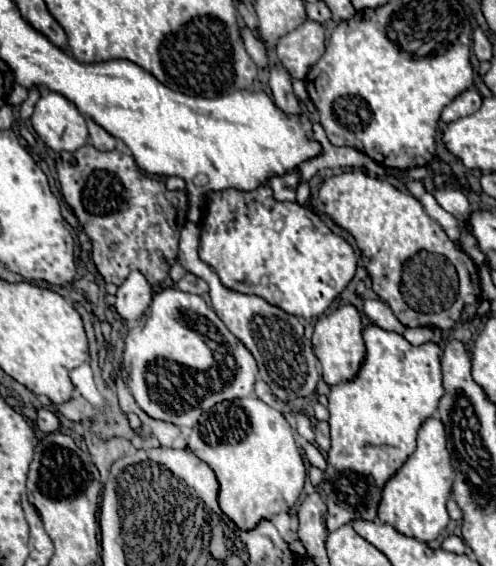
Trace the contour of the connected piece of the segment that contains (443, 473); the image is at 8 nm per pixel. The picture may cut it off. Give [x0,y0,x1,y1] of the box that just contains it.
[378,418,454,542]

